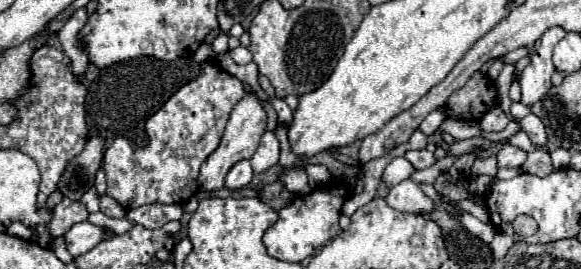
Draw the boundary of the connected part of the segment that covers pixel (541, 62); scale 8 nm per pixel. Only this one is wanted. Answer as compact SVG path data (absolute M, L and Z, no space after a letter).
M561 27L547 29L539 39L535 51L529 55L531 63L519 75L521 101L525 101L525 105L537 103L551 89L551 75L555 71L551 63L551 51L563 37L565 31Z

